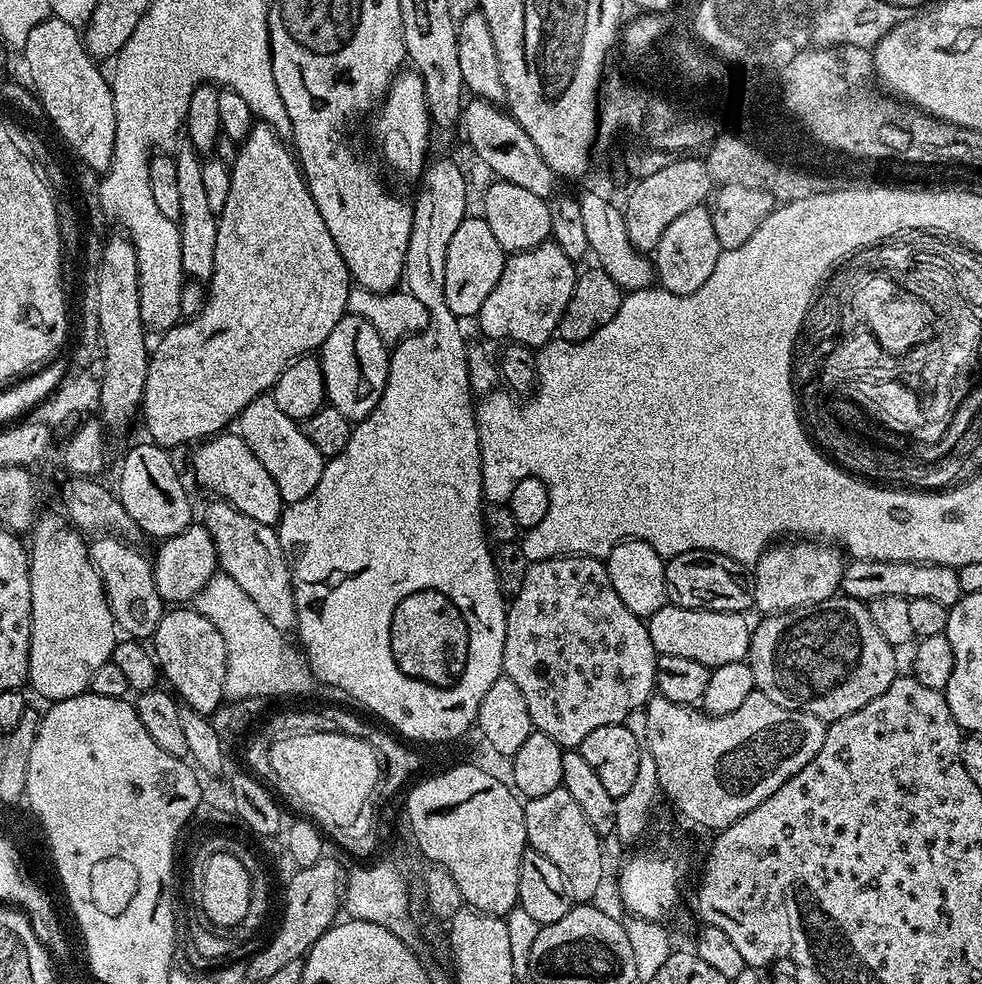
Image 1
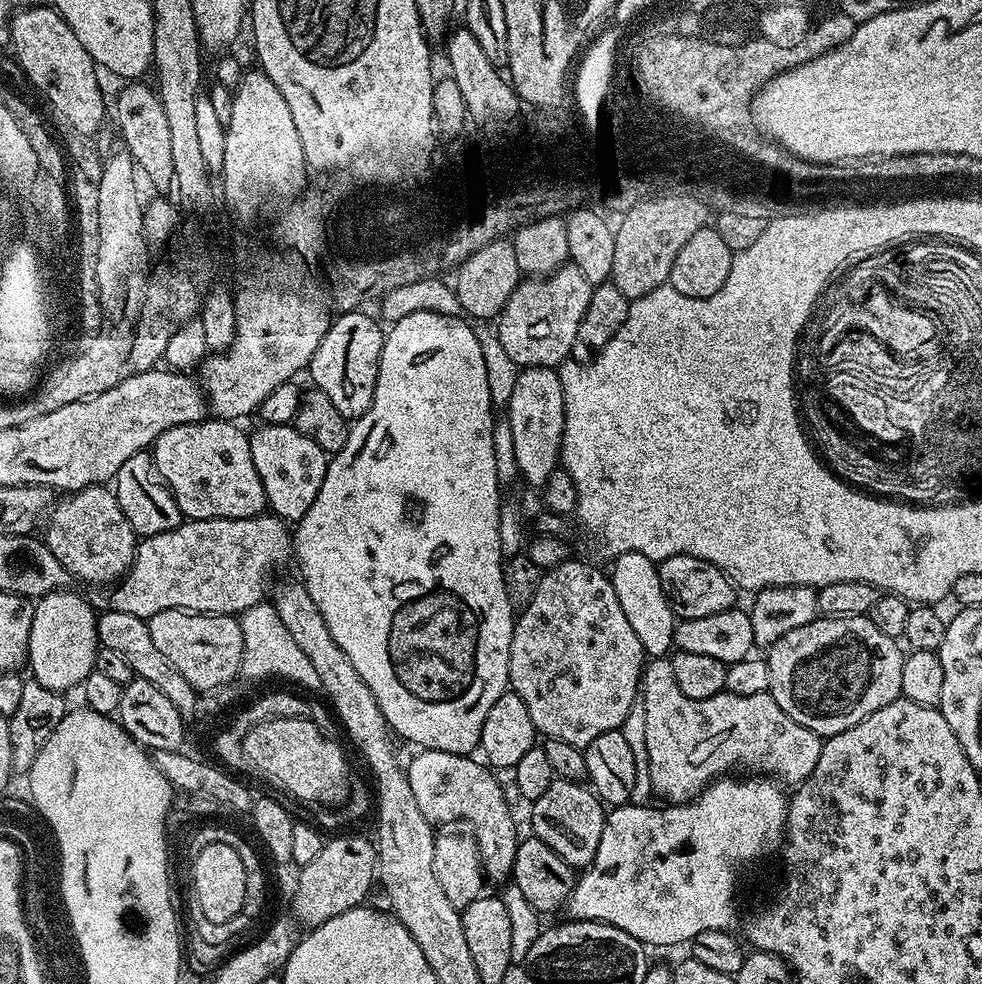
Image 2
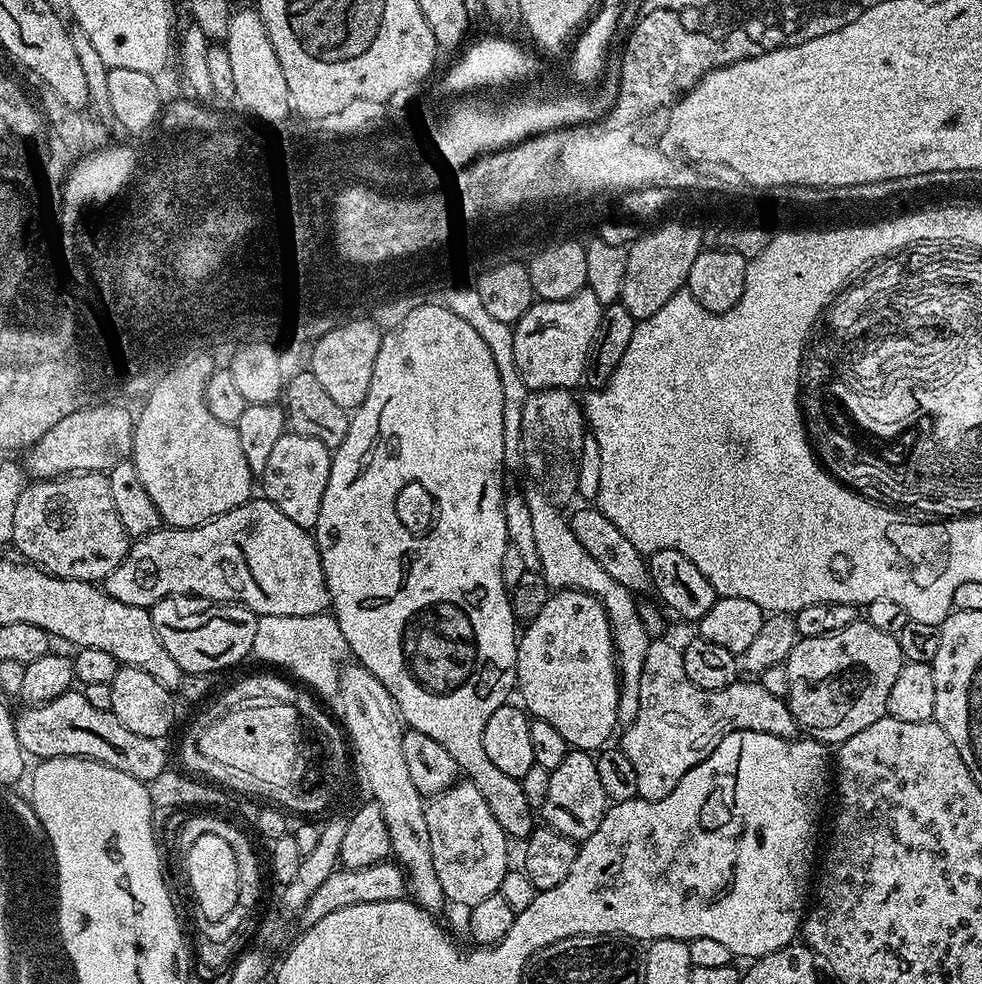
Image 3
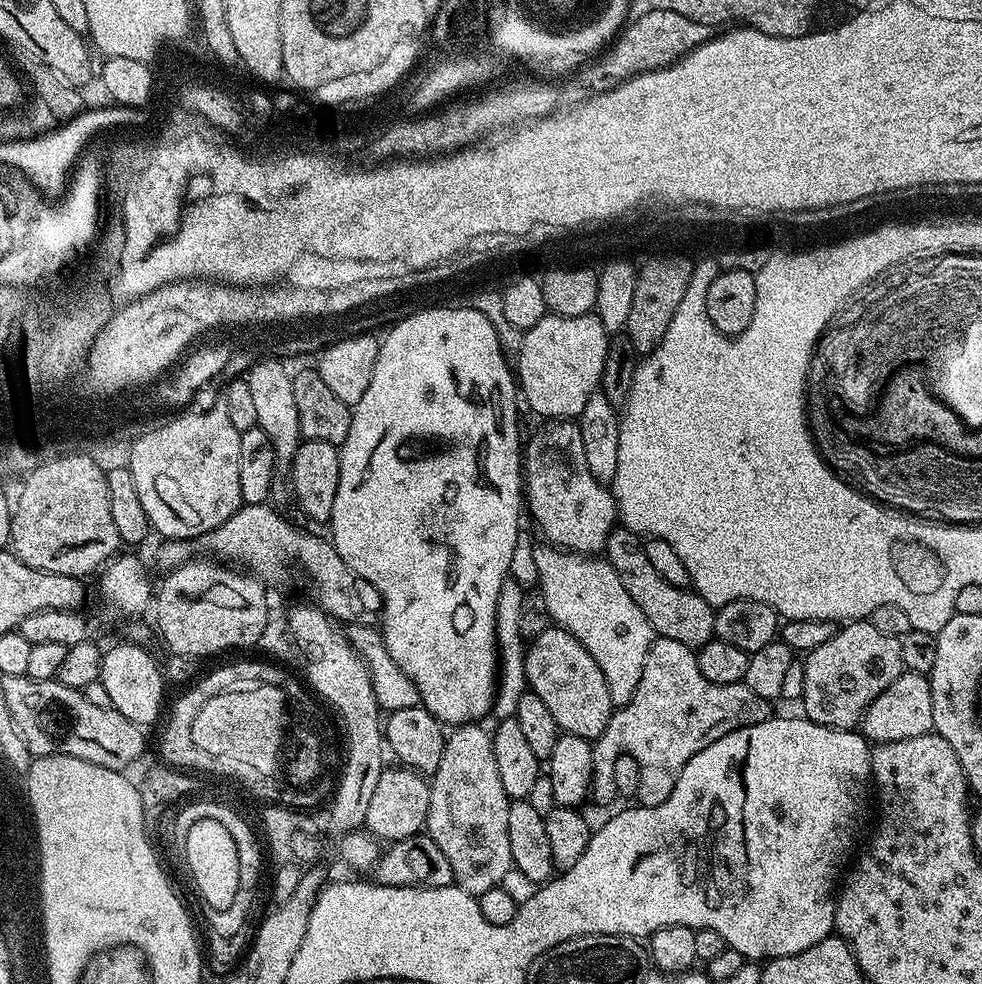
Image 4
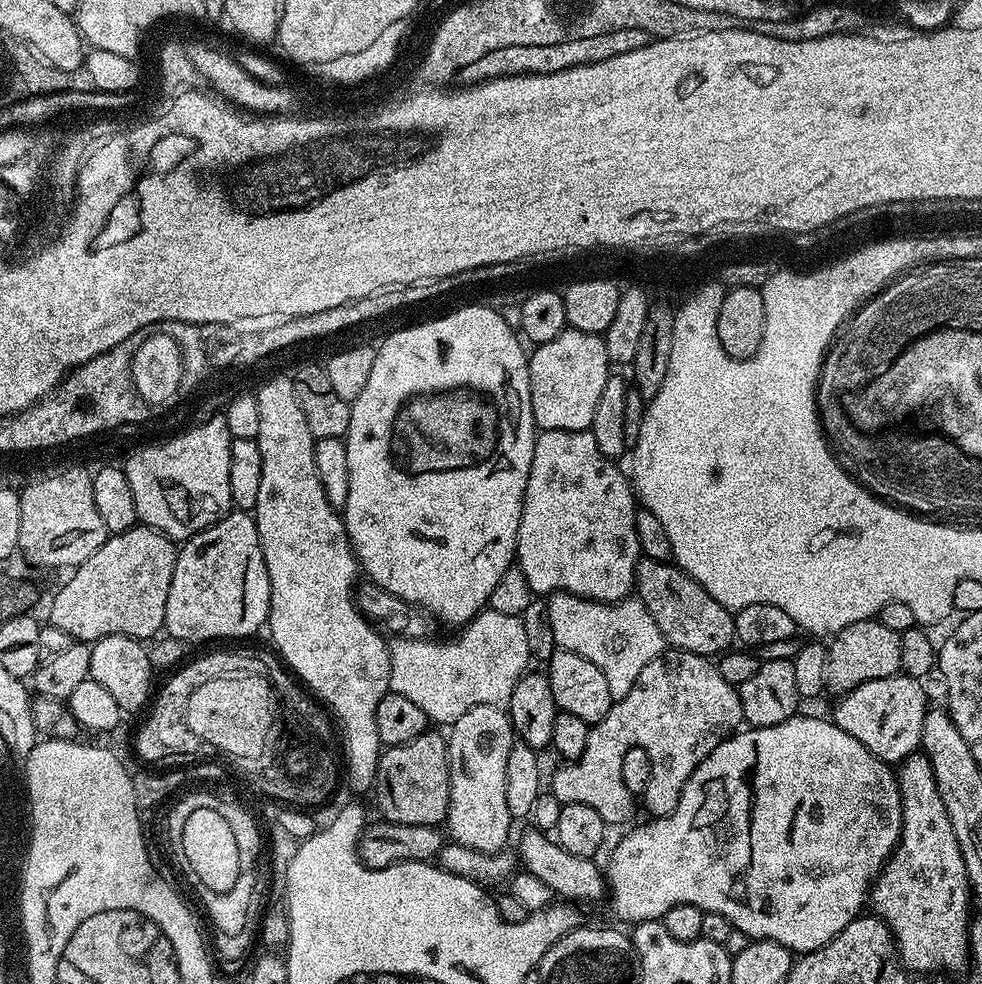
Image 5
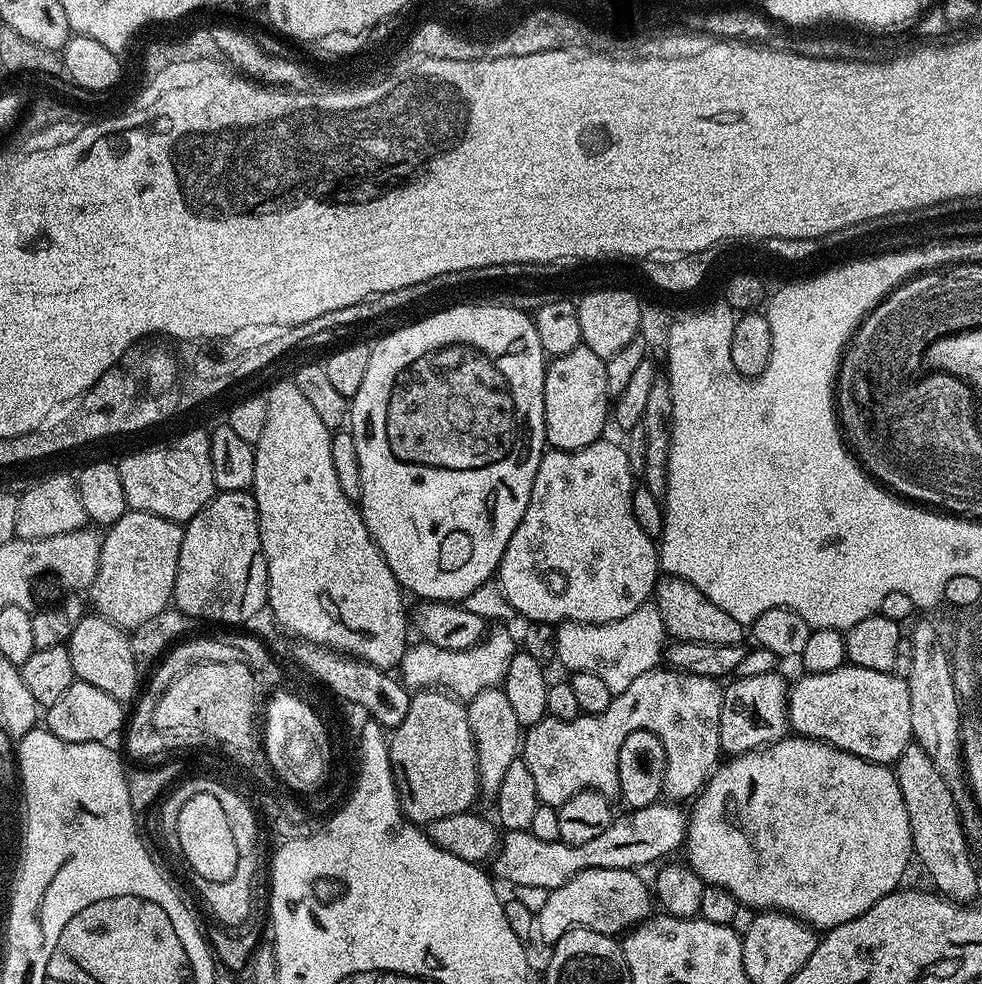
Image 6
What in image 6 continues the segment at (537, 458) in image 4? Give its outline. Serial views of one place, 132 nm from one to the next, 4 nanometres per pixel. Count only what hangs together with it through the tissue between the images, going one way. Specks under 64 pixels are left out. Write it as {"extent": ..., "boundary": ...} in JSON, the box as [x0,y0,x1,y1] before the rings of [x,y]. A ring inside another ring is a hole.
{"extent":[498,438,661,626],"boundary":[[[601,438],[590,442],[590,446],[582,446],[582,450],[567,452],[553,448],[545,451],[543,458],[538,462],[538,474],[534,474],[534,486],[530,490],[530,502],[526,506],[526,514],[522,514],[522,522],[518,522],[518,530],[514,530],[514,534],[502,554],[498,569],[500,589],[506,594],[506,600],[510,602],[513,613],[517,617],[525,616],[525,621],[553,626],[566,620],[583,624],[605,624],[614,622],[618,618],[626,618],[626,614],[634,614],[634,610],[638,610],[638,606],[647,604],[653,599],[656,582],[661,575],[658,544],[653,537],[644,533],[642,526],[638,526],[632,513],[634,475],[628,465],[625,449],[619,443],[616,445],[614,441],[608,439]]]}

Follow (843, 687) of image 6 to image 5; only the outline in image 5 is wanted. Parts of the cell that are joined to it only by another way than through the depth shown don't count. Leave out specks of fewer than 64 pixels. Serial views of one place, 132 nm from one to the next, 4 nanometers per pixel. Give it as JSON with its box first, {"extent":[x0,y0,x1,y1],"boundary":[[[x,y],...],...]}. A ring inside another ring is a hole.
{"extent":[830,674,930,766],"boundary":[[[903,674],[862,682],[862,686],[843,693],[837,699],[840,701],[830,713],[830,719],[842,730],[846,730],[850,738],[858,738],[858,742],[862,742],[870,754],[889,766],[899,765],[920,748],[922,726],[930,707],[924,686],[913,676]]]}

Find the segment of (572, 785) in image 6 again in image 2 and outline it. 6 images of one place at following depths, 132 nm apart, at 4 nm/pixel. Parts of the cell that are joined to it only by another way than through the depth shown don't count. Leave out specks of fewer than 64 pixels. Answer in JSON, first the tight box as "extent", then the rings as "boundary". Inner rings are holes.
{"extent":[639,658,821,801],"boundary":[[[652,658],[645,663],[639,695],[646,710],[650,782],[653,793],[664,799],[661,801],[695,801],[714,778],[731,773],[728,771],[735,764],[741,764],[748,771],[745,773],[763,774],[799,786],[818,762],[821,737],[794,722],[768,692],[739,696],[725,690],[714,694],[714,698],[686,698],[674,682],[671,659]]]}

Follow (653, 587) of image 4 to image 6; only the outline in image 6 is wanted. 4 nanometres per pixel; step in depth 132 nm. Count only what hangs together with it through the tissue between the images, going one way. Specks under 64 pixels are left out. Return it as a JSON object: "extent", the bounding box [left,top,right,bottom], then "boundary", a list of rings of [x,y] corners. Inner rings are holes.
{"extent":[654,575,746,644],"boundary":[[[661,575],[656,582],[656,591],[654,593],[654,603],[658,606],[658,614],[662,614],[665,633],[673,641],[689,640],[690,642],[710,642],[711,644],[744,644],[746,640],[745,625],[737,622],[735,618],[730,618],[726,610],[714,606],[698,586],[686,582],[681,576]]]}

